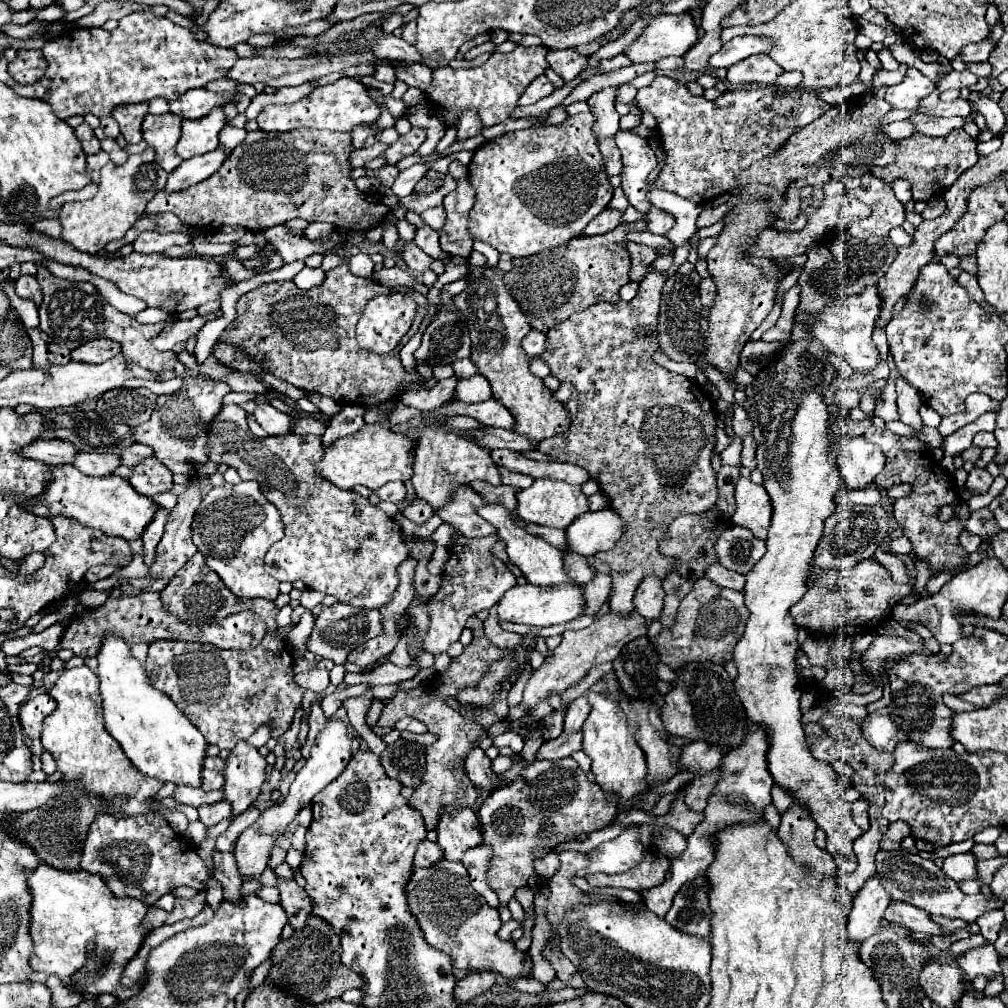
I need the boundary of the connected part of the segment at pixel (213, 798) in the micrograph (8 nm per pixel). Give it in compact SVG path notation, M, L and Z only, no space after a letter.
M175 787L173 791L173 799L181 805L193 805L193 807L201 807L201 805L211 805L223 799L223 789L219 791L203 791L203 789L195 789L195 787Z

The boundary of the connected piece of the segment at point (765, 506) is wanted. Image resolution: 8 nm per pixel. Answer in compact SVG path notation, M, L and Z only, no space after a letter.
M741 477L739 485L735 487L735 501L737 511L733 515L733 523L749 529L757 539L767 539L773 507L765 487Z

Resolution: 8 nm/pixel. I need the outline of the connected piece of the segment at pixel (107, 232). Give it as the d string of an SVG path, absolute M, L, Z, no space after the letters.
M147 147L141 155L131 155L121 167L115 167L113 163L105 165L101 169L99 193L95 199L85 203L65 203L61 207L61 239L79 251L99 255L109 241L121 239L133 227L133 223L145 213L147 203L155 197L157 191L163 189L165 181L167 173L155 163L155 151L151 151L151 147Z

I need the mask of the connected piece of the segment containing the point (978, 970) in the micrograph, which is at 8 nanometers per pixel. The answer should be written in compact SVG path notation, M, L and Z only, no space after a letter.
M985 945L985 947L973 949L965 955L961 955L957 959L957 965L967 975L967 979L975 979L977 975L983 975L987 979L995 979L1001 975L999 957L997 957L997 961L995 961L995 957L997 957L997 953L995 953L993 945Z

